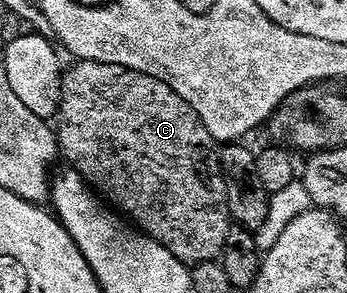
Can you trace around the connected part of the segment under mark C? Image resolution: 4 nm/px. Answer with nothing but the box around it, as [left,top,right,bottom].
[56,61,232,267]

